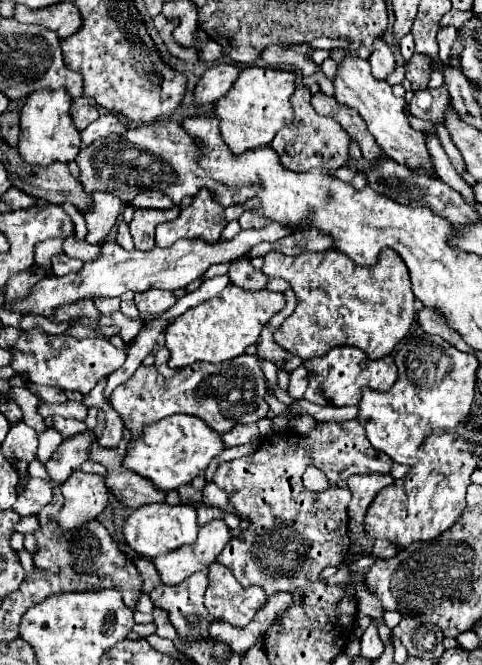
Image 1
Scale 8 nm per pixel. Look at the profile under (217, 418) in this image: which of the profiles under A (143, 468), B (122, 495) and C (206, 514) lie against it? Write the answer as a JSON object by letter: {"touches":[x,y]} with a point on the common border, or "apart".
{"A":{"touches":[174,414]},"B":{"touches":[129,436]},"C":"apart"}

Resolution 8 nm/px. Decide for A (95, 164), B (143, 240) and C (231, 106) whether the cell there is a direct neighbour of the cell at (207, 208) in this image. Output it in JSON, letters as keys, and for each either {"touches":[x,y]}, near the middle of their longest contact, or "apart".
{"A":{"touches":[206,189]},"B":{"touches":[164,222]},"C":"apart"}

